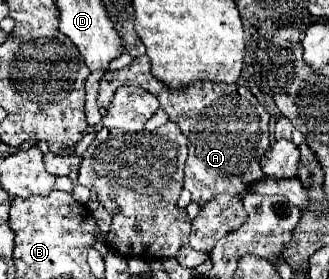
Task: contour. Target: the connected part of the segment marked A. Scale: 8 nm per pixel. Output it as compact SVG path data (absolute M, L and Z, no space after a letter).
M141 56L135 58L127 68L107 72L101 78L97 96L99 106L107 109L116 89L124 84L141 86L157 96L161 110L165 110L169 120L177 122L181 132L187 136L189 158L185 164L183 188L191 192L193 202L199 206L205 206L217 194L231 194L243 200L249 194L249 188L253 188L257 180L265 178L261 158L265 152L269 152L269 114L245 86L197 82L187 88L173 90L155 80L149 58Z

